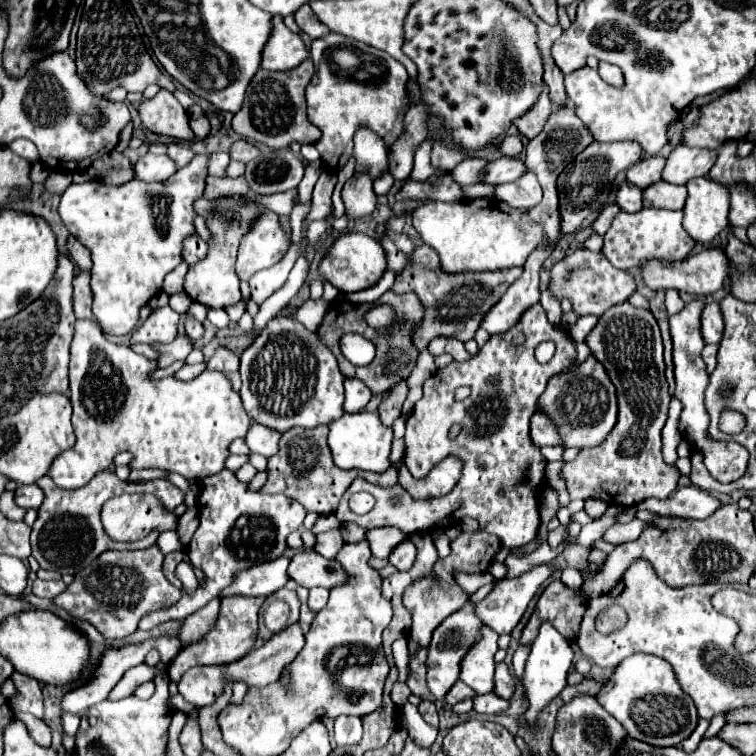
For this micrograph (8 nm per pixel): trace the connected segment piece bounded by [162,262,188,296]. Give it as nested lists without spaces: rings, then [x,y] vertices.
[[[180,264],[180,266],[176,266],[168,276],[166,276],[166,280],[164,280],[164,292],[166,294],[176,294],[176,292],[182,292],[184,290],[184,276],[186,276],[186,270],[188,270],[188,264]]]

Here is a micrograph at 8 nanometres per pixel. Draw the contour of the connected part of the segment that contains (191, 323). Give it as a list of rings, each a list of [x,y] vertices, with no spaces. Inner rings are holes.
[[[186,320],[184,322],[184,330],[192,340],[198,340],[204,336],[204,326],[198,320]]]

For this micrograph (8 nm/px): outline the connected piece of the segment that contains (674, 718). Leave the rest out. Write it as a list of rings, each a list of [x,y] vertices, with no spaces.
[[[634,654],[620,662],[610,680],[596,694],[600,704],[628,730],[628,734],[650,746],[680,746],[698,726],[692,698],[680,688],[672,666],[650,654]]]

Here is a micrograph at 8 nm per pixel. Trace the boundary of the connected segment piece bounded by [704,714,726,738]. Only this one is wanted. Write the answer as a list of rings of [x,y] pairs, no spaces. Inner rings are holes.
[[[718,714],[714,716],[714,718],[712,718],[712,720],[710,721],[708,730],[704,732],[704,738],[712,738],[712,736],[716,736],[716,734],[721,730],[725,723],[725,714]]]

